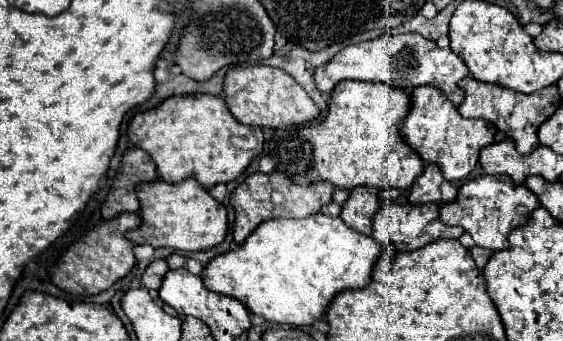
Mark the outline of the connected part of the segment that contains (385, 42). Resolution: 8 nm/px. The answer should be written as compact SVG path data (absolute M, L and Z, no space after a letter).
M401 33L401 35L381 35L371 41L361 41L355 45L347 45L341 49L331 61L317 67L313 73L317 89L321 93L331 93L331 89L345 79L359 81L383 81L393 87L405 89L411 93L417 85L435 85L439 87L453 103L461 103L465 95L457 87L457 83L467 75L467 65L457 57L451 49L437 47L435 41L425 39L417 33Z

